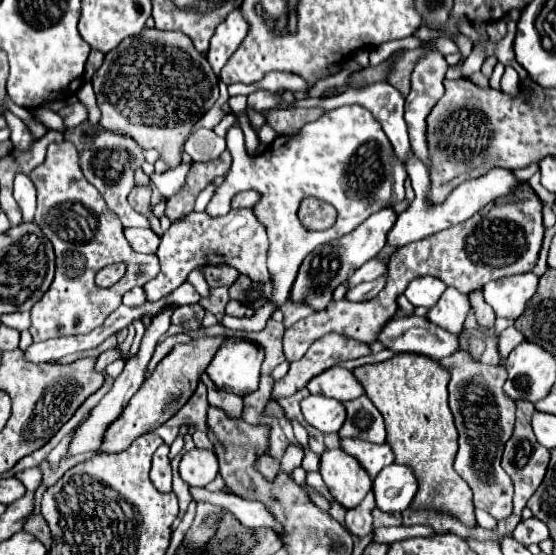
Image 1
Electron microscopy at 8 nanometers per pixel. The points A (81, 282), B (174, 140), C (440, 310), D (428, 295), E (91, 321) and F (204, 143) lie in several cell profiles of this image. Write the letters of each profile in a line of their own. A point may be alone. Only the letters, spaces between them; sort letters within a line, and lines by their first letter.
A E
B
C
D
F

